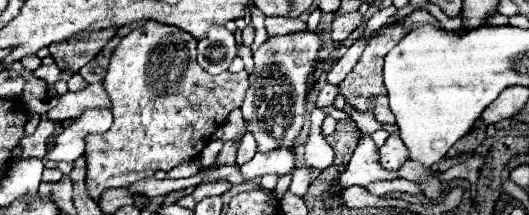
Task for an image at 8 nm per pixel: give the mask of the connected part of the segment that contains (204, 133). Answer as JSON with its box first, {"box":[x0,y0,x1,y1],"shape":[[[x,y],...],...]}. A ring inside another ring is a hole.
{"box":[85,21,249,199],"shape":[[[147,21],[143,27],[133,29],[121,39],[111,55],[103,87],[111,97],[113,125],[101,135],[85,137],[85,161],[87,161],[87,191],[93,199],[103,189],[125,187],[143,177],[153,177],[157,171],[169,171],[183,161],[197,157],[209,143],[213,131],[223,125],[229,111],[241,107],[245,89],[249,87],[247,71],[227,75],[209,75],[195,61],[195,37],[179,27]]]}

